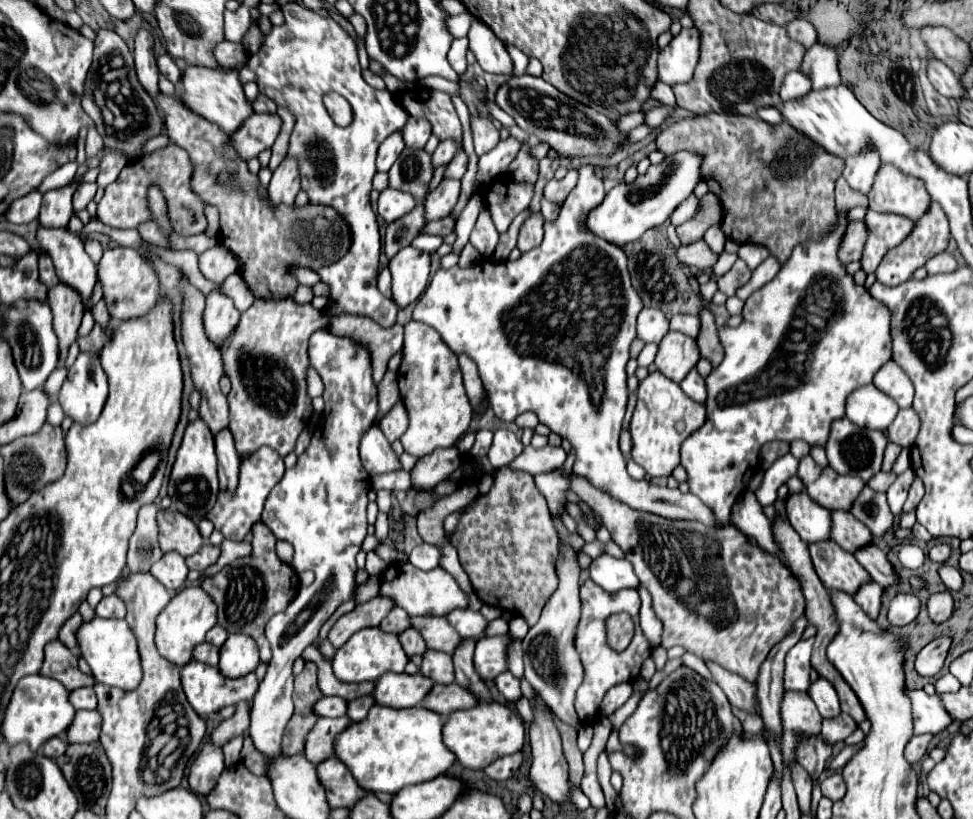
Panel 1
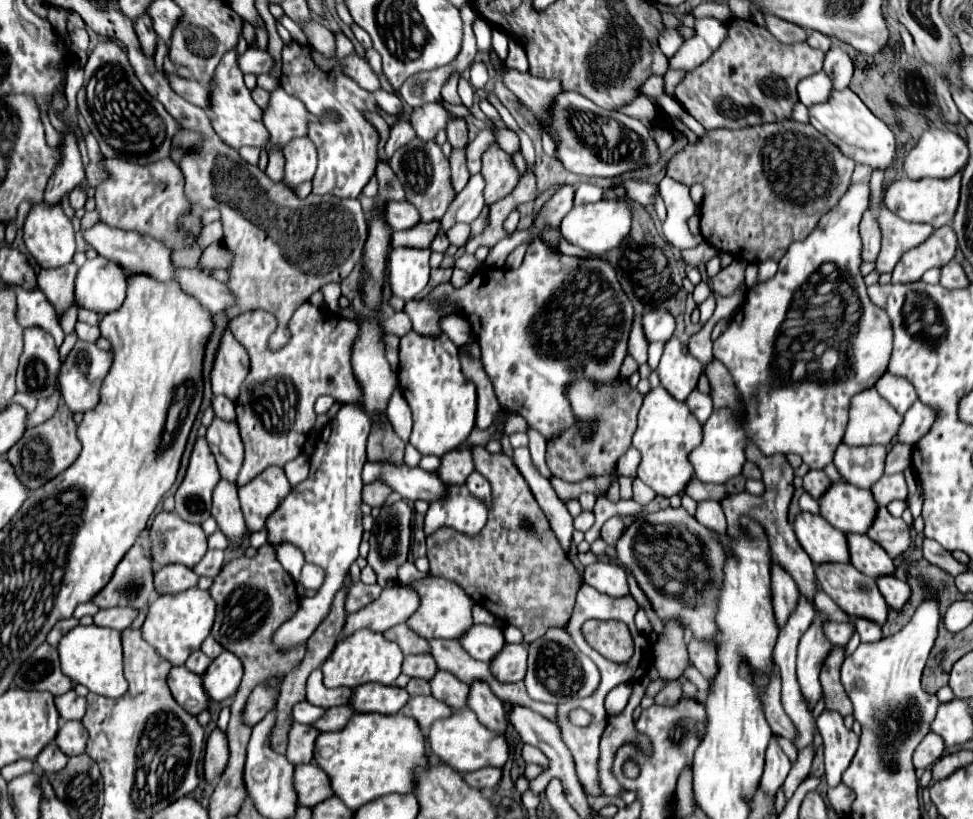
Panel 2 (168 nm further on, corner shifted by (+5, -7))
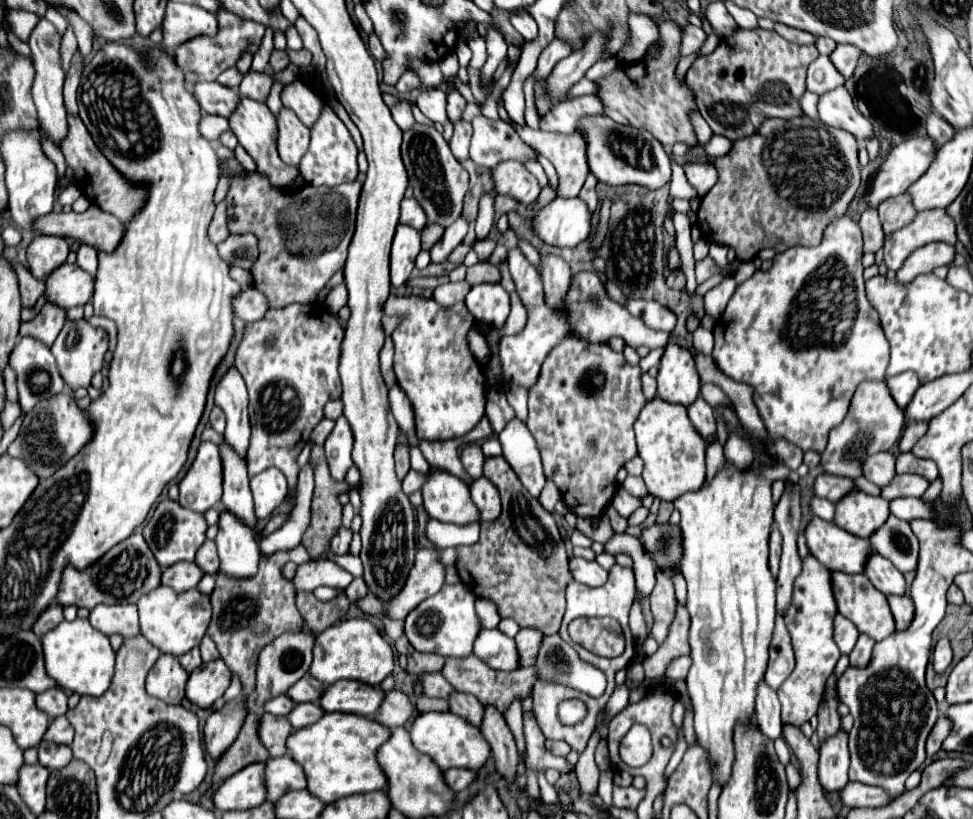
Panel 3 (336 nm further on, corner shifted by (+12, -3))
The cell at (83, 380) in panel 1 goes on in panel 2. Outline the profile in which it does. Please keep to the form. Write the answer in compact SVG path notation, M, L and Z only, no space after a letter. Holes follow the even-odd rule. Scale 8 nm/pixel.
M78 340L74 344L74 348L66 356L66 360L62 364L62 372L60 372L60 392L72 412L86 412L86 410L94 408L94 404L98 404L98 392L100 392L106 372L110 370L110 364L112 364L112 354L106 350L100 350L94 342Z

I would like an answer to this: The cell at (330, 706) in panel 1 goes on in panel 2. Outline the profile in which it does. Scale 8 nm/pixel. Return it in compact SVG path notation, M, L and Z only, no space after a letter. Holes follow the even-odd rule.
M298 702L292 708L292 720L300 722L300 724L312 724L314 720L318 720L318 716L322 716L322 708L314 708L310 702Z

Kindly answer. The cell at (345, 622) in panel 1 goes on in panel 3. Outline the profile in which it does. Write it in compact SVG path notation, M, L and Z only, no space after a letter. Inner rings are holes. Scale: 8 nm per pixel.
M419 550L415 564L395 600L385 600L385 614L393 620L405 620L405 616L425 598L437 594L443 586L443 566L437 562L435 550Z

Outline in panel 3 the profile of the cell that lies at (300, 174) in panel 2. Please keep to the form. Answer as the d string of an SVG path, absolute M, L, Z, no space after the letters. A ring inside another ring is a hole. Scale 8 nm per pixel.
M281 108L277 124L279 124L279 140L277 140L279 156L285 164L297 168L309 148L309 140L311 140L309 128L299 124L297 116L287 108Z

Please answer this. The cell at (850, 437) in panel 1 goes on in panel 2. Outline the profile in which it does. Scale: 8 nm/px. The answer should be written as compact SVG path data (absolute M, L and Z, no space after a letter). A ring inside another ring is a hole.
M840 444L834 454L834 466L846 482L858 488L872 488L884 474L884 446L846 446Z

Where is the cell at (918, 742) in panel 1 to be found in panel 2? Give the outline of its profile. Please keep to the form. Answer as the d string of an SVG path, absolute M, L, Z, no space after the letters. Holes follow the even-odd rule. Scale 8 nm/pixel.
M930 732L922 740L922 744L916 748L916 752L914 752L914 766L916 768L928 768L928 766L932 766L942 756L942 752L944 752L942 736Z

